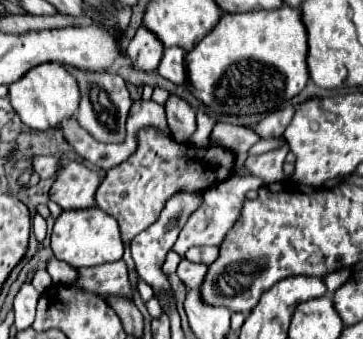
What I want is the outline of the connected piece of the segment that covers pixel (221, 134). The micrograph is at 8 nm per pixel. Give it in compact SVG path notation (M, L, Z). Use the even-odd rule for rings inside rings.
M217 123L211 131L211 137L215 141L223 143L227 149L235 151L235 166L239 170L240 177L250 175L244 166L245 157L247 157L249 147L253 147L257 141L261 141L261 137L253 129L239 127L239 125L229 125L229 123Z

